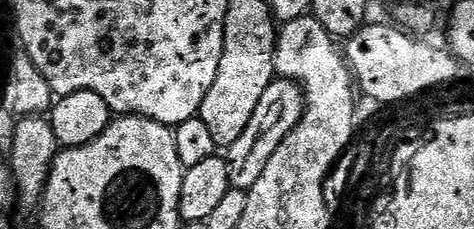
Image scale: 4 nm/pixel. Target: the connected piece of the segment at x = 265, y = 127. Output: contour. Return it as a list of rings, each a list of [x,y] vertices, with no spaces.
[[[277,79],[270,83],[270,87],[266,87],[262,99],[258,99],[258,107],[250,123],[246,123],[246,131],[242,131],[242,139],[237,139],[226,149],[230,183],[233,189],[247,191],[254,187],[254,183],[258,183],[262,171],[266,171],[266,163],[270,163],[274,151],[282,147],[282,139],[286,139],[286,135],[290,135],[290,131],[294,131],[294,127],[300,125],[304,107],[304,91],[296,82]]]

